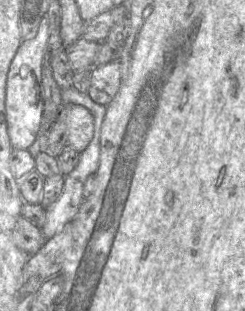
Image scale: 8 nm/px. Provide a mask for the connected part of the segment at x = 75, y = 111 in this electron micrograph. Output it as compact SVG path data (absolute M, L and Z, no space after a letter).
M78 104L66 107L67 145L81 153L94 135L94 118L90 111Z

